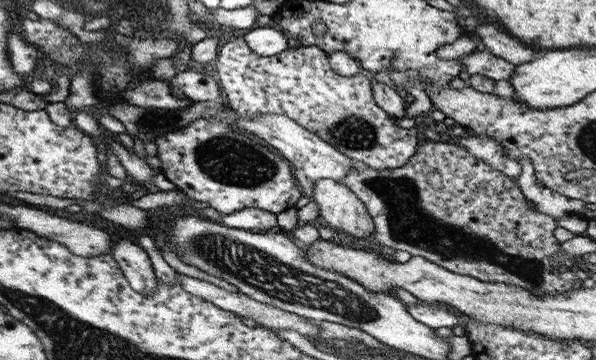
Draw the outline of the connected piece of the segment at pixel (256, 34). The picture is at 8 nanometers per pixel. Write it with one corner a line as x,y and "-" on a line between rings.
255,26
243,36
246,45
259,57
278,55
286,49
286,35
269,26

